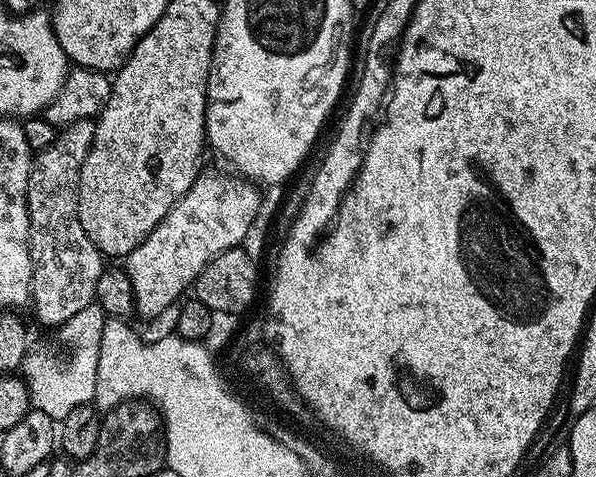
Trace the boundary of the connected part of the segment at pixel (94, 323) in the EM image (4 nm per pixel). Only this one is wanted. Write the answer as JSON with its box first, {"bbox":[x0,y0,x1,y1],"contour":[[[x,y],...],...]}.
{"bbox":[21,303,107,423],"contour":[[[95,303],[84,307],[84,311],[72,315],[72,319],[61,325],[62,341],[70,345],[70,362],[67,365],[61,365],[50,353],[37,351],[31,352],[22,362],[21,372],[24,374],[26,388],[30,391],[31,406],[44,411],[44,415],[48,415],[51,421],[61,423],[69,413],[76,411],[76,407],[93,402],[98,382],[96,367],[100,355],[100,335],[107,320],[107,314]]]}

